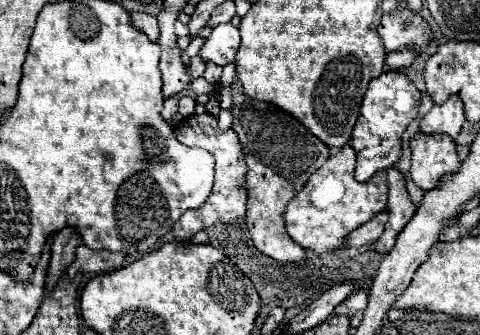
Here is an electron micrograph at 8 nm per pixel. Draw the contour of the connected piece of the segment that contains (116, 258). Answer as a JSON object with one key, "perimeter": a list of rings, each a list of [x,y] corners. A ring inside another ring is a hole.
{"perimeter":[[[78,246],[76,248],[76,260],[70,264],[70,272],[92,272],[92,274],[102,274],[102,272],[112,272],[122,268],[126,260],[126,254],[122,252],[110,252],[110,250],[90,250],[88,246]]]}

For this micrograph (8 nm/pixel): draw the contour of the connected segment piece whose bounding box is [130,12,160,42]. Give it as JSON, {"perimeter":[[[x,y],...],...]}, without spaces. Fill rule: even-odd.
{"perimeter":[[[132,12],[130,14],[132,16],[132,24],[136,24],[142,32],[146,32],[146,36],[152,40],[152,42],[156,42],[158,40],[158,20],[154,18],[154,16],[150,16],[150,14],[138,14],[138,12]]]}

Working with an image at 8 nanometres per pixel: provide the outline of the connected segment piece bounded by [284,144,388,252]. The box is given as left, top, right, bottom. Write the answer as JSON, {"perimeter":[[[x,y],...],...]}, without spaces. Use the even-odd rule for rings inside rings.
{"perimeter":[[[350,144],[344,148],[334,148],[330,158],[312,174],[308,184],[294,196],[284,210],[286,230],[290,238],[302,248],[310,248],[314,252],[330,252],[342,248],[342,240],[354,228],[366,224],[376,214],[386,210],[388,186],[384,180],[384,172],[376,172],[368,182],[358,182],[354,178],[356,152]]]}

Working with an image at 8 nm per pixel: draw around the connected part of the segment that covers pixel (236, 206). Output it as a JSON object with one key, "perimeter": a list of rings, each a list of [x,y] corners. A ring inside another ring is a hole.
{"perimeter":[[[192,114],[192,116],[184,118],[182,122],[178,122],[174,126],[174,134],[176,134],[180,144],[204,148],[216,158],[216,176],[214,176],[214,188],[212,188],[210,196],[206,198],[206,202],[200,208],[184,212],[180,216],[180,220],[172,226],[172,236],[178,242],[188,244],[190,238],[196,232],[204,230],[204,228],[212,228],[216,224],[232,224],[236,220],[244,220],[246,218],[246,182],[244,182],[246,162],[244,162],[244,154],[242,154],[242,148],[240,148],[236,132],[234,130],[222,132],[218,128],[216,116],[212,116],[212,114],[200,114],[200,116]]]}

